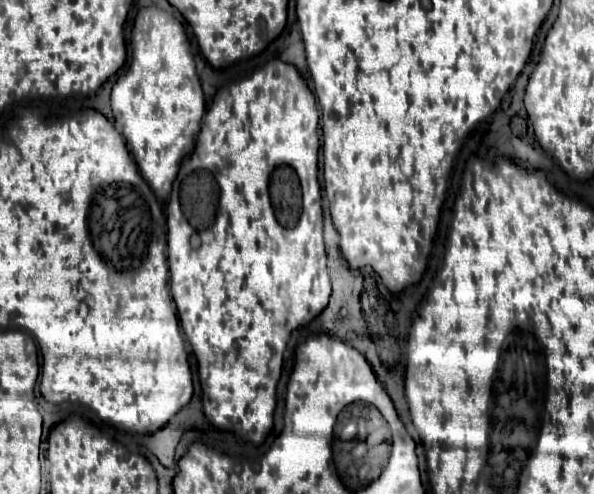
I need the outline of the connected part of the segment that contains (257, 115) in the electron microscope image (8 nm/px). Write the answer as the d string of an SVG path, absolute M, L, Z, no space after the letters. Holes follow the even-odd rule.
M272 60L264 68L256 70L252 76L236 81L222 89L212 102L210 110L202 120L202 130L196 142L196 150L190 158L182 164L178 178L174 182L171 197L167 205L167 261L169 271L169 285L172 298L178 308L180 326L191 345L192 353L198 360L198 374L202 382L202 408L212 426L218 430L228 430L244 440L254 444L262 444L266 434L272 430L272 414L276 408L276 384L280 380L282 366L278 366L278 352L282 350L282 336L290 336L296 328L306 326L312 322L326 306L330 298L330 278L328 278L327 256L324 252L324 238L322 238L322 194L318 182L318 110L316 100L298 70L292 64ZM278 166L292 166L300 176L302 188L302 214L294 230L282 228L272 214L270 196L268 196L268 182L270 172Z

